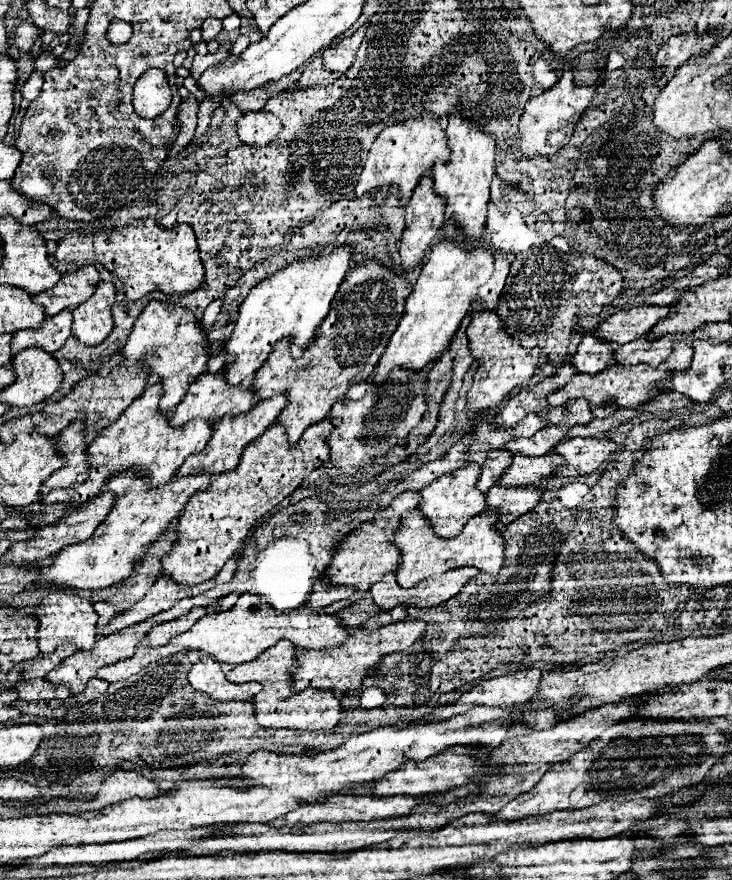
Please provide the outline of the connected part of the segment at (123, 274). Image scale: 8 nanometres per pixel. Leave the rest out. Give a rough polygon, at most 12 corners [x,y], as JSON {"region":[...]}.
{"region":[[132,220],[66,234],[56,260],[94,260],[128,300],[204,280],[192,226]]}

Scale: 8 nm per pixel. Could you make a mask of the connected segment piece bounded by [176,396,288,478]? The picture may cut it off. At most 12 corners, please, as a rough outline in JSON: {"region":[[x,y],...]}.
{"region":[[286,396],[258,400],[244,416],[224,416],[204,452],[176,476],[216,478],[238,466],[244,446],[274,424]]}

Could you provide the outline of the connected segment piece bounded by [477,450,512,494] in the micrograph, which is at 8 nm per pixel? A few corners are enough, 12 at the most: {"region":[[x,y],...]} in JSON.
{"region":[[506,450],[488,452],[477,488],[487,494],[512,462]]}

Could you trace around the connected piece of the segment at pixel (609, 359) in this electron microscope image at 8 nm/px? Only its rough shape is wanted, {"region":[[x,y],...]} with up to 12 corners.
{"region":[[592,334],[580,340],[570,364],[594,376],[616,364],[610,346]]}

